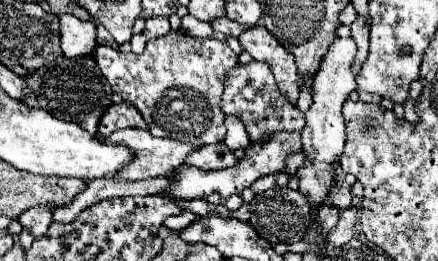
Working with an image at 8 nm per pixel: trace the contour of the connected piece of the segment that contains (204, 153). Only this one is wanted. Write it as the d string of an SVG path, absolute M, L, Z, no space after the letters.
M223 142L203 146L195 152L191 152L185 160L187 166L195 166L195 168L203 168L203 170L223 170L223 168L233 166L235 162L237 162L237 158L231 154L231 150Z

